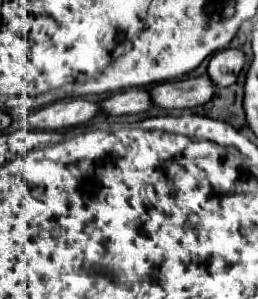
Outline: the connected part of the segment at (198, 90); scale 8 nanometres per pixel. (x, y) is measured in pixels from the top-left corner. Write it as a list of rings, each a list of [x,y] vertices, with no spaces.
[[[206,76],[162,82],[148,90],[150,102],[164,110],[202,106],[214,96],[214,92],[216,88],[210,84],[210,80],[206,80]]]

